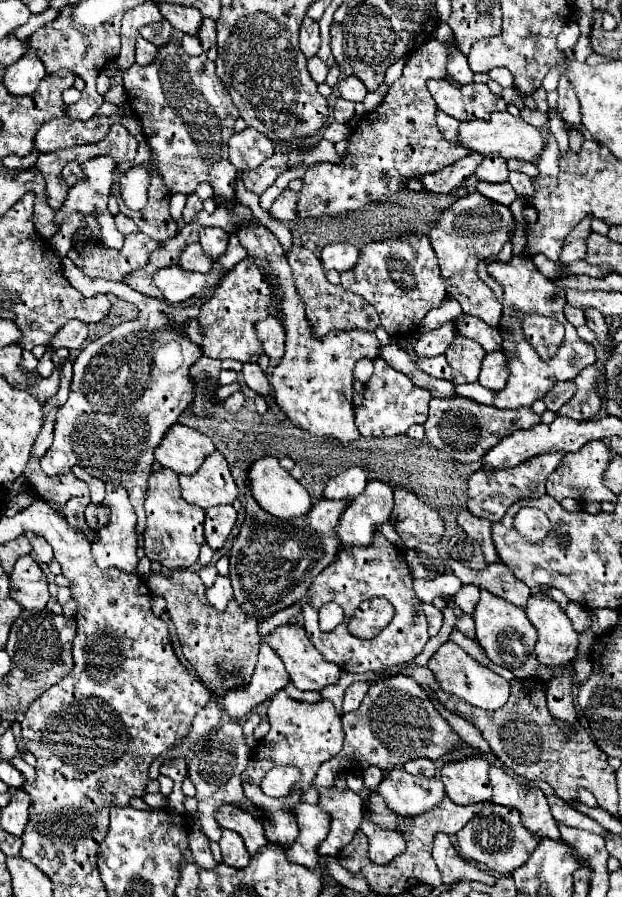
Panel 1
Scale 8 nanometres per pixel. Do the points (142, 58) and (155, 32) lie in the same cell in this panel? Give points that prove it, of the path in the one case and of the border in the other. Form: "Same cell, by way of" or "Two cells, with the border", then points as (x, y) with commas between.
Two cells, with the border (139, 34), (144, 39), (146, 39), (146, 41), (149, 41), (150, 43), (157, 45), (159, 48)

